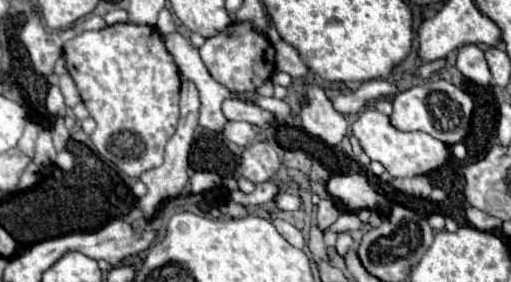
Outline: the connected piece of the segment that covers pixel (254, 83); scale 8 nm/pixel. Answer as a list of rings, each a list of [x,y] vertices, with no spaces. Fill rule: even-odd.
[[[232,23],[216,37],[206,39],[206,43],[200,47],[200,57],[202,57],[204,65],[208,67],[210,75],[218,83],[222,83],[230,91],[238,91],[238,93],[256,91],[264,81],[270,79],[270,75],[276,67],[274,49],[272,49],[270,41],[264,35],[252,31],[250,23]]]

